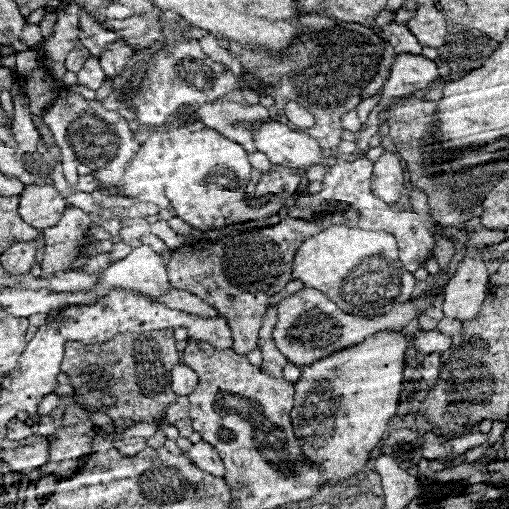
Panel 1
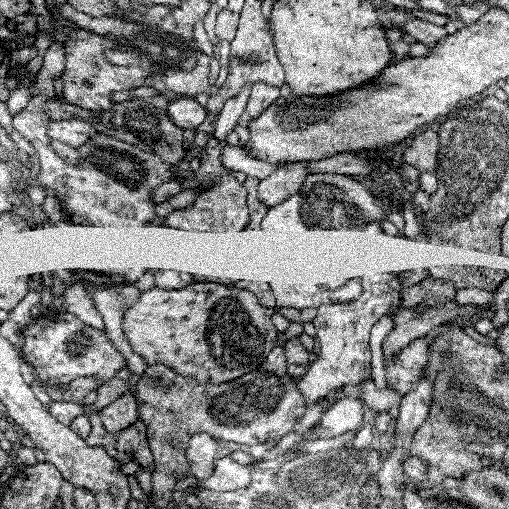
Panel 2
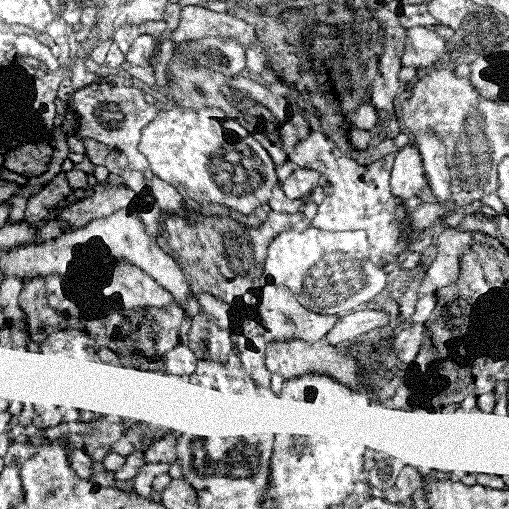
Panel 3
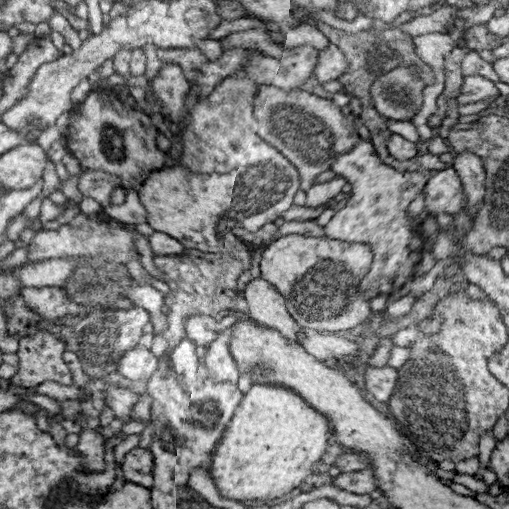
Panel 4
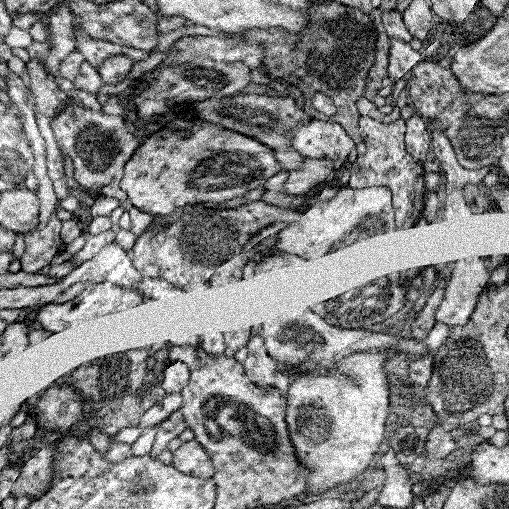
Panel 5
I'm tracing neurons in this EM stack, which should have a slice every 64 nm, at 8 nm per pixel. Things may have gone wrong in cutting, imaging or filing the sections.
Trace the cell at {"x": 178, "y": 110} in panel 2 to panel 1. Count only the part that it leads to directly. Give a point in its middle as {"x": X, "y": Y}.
{"x": 185, "y": 380}

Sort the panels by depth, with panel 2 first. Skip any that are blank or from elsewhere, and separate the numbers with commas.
2, 4, 3, 5, 1

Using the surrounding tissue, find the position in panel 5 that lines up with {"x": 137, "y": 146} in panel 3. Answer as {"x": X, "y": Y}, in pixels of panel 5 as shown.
{"x": 118, "y": 185}

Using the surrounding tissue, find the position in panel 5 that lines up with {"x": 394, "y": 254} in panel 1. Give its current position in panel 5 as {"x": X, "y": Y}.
{"x": 390, "y": 211}

